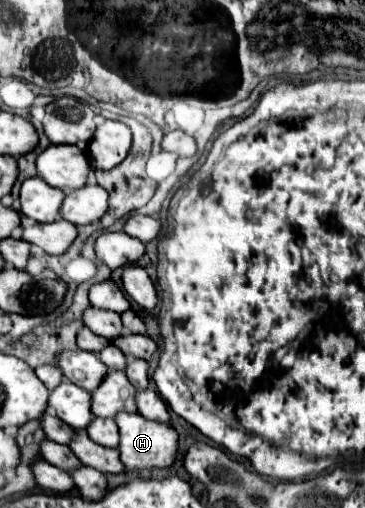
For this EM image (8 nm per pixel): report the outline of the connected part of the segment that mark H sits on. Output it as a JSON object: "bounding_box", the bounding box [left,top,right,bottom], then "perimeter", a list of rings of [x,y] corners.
{"bounding_box":[115,412,179,470],"perimeter":[[[127,412],[117,414],[115,422],[121,432],[121,442],[119,442],[121,462],[125,464],[127,470],[153,470],[153,468],[173,466],[179,452],[179,436],[175,428],[171,428],[169,424],[147,420],[141,414],[127,414]]]}

